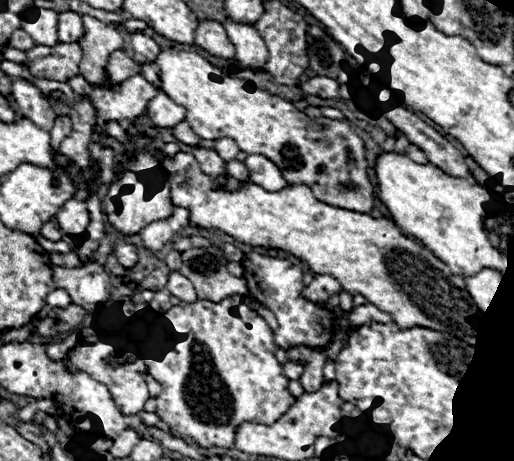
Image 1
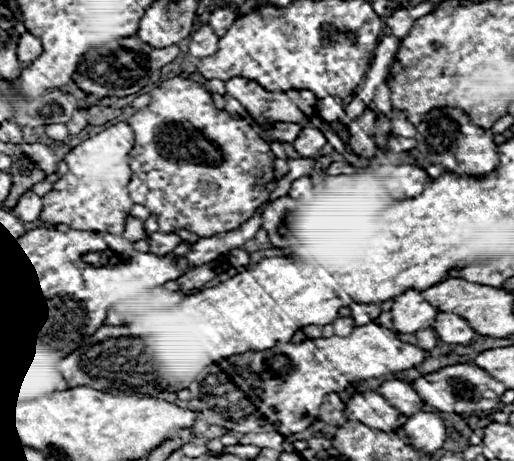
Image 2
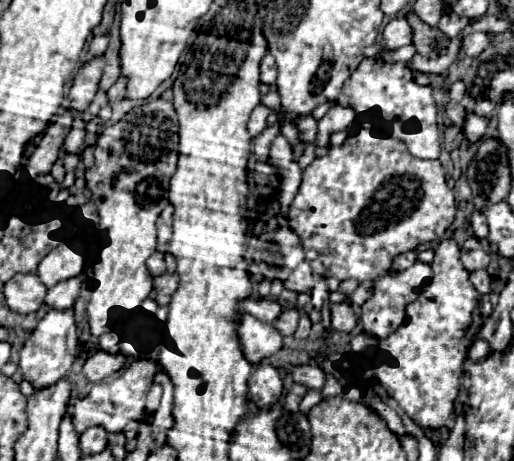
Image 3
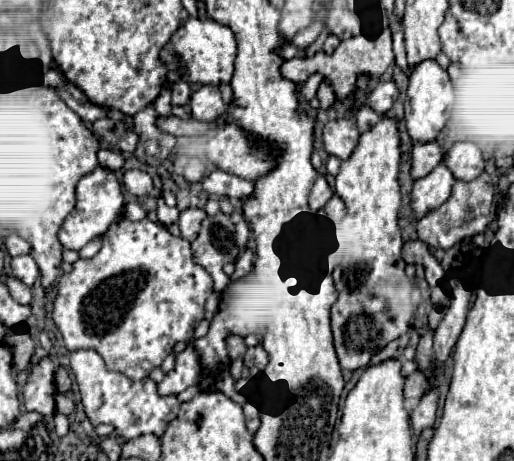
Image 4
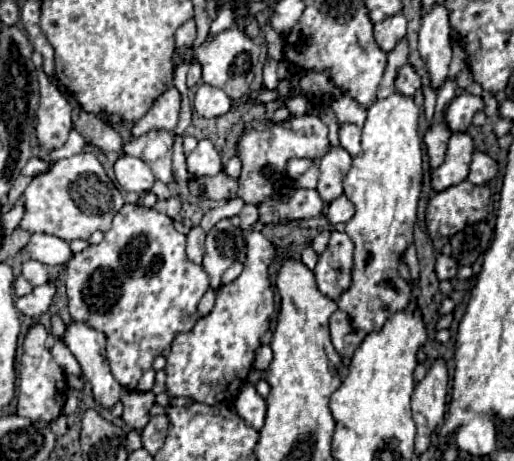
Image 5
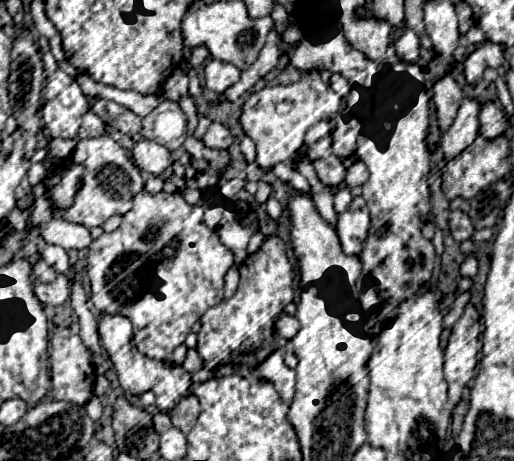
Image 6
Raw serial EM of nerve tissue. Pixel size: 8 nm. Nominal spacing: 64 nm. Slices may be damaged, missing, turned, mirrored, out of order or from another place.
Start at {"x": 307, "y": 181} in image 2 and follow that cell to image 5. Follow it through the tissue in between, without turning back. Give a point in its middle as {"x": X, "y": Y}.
{"x": 195, "y": 241}

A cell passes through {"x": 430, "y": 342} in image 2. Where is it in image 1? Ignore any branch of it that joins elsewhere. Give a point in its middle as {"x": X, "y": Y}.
{"x": 152, "y": 71}

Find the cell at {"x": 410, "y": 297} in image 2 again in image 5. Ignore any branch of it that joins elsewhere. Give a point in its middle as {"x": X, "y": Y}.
{"x": 349, "y": 135}

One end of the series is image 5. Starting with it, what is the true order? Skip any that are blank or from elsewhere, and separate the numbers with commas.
5, 6, 1, 4, 3, 2

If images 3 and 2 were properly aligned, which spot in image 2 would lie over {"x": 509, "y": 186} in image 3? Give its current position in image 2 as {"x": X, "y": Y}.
{"x": 125, "y": 42}

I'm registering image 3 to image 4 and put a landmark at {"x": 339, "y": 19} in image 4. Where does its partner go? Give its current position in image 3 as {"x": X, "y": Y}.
{"x": 121, "y": 452}

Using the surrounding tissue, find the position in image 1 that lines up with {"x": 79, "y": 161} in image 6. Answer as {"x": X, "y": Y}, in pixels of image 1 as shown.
{"x": 78, "y": 382}

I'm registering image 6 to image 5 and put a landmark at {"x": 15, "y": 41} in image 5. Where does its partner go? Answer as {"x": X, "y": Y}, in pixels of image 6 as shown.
{"x": 22, "y": 28}

